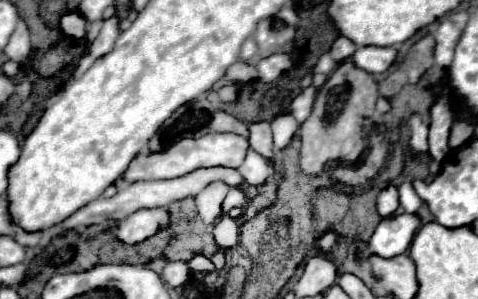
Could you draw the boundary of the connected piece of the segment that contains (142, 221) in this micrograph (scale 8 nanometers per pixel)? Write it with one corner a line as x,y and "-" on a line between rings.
140,209
120,223
116,237
124,243
140,243
156,235
160,229
166,229
168,225
168,209

